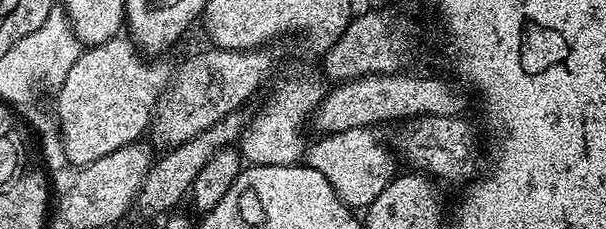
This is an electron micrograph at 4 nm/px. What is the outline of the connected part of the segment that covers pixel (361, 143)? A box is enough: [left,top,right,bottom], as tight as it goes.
[307,128,397,210]

